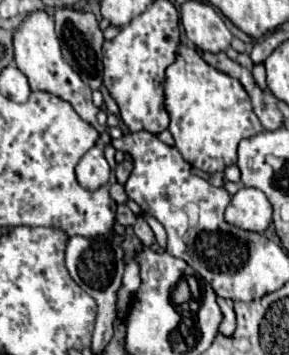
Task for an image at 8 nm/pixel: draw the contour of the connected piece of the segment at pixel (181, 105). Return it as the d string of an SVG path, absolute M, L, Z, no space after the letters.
M185 45L179 47L177 59L167 69L167 75L165 75L165 107L171 115L169 131L175 137L175 147L179 149L179 153L183 155L183 159L189 165L193 165L201 171L207 171L207 173L225 171L229 165L233 165L237 161L239 141L263 131L263 125L259 123L257 115L253 113L251 99L249 99L247 91L243 89L243 85L239 81L235 81L233 77L217 71L215 67L207 65L197 49L185 47Z

